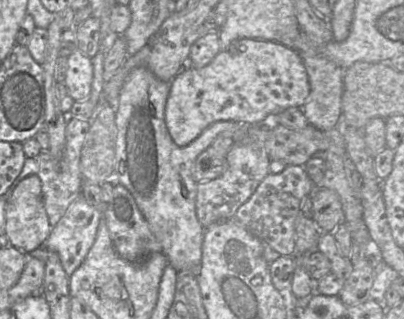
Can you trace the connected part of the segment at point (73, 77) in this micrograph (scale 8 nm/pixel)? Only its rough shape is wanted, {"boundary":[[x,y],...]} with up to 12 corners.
{"boundary":[[76,49],[68,56],[64,84],[74,101],[89,98],[92,59]]}

